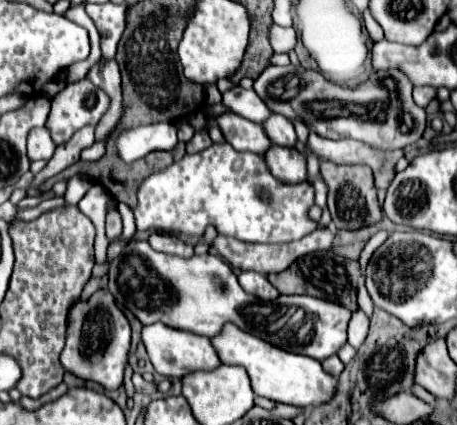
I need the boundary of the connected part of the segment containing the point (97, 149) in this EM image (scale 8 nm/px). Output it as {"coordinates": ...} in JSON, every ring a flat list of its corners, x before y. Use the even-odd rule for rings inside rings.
{"coordinates":[[98,141,98,143,94,143,88,151,84,151,84,155,82,155,82,159,84,161,96,161,96,159,100,159,102,155,104,155,104,141]]}

